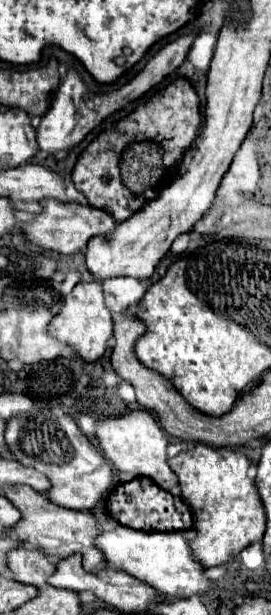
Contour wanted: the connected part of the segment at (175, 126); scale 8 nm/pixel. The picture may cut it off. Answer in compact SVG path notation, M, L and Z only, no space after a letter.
M185 77L173 79L169 85L159 89L155 95L147 99L145 105L139 105L133 113L127 115L127 119L117 121L111 129L101 131L81 153L75 169L73 169L73 183L77 191L81 191L89 205L97 209L109 211L115 219L119 215L119 207L127 209L129 191L121 185L117 161L121 151L135 139L143 141L155 141L161 143L165 149L165 161L169 161L169 167L177 167L183 159L183 153L187 153L193 145L193 139L197 137L201 129L201 111L199 111L199 97L193 87L193 83Z

